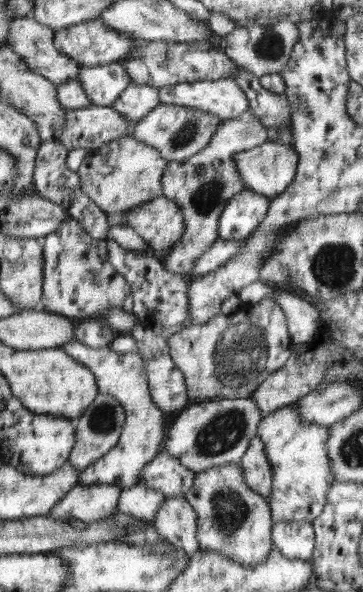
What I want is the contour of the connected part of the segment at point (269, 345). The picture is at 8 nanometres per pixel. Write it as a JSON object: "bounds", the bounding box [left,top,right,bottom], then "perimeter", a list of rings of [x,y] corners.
{"bounds":[167,297,292,400],"perimeter":[[[265,297],[256,305],[246,305],[238,313],[212,317],[204,325],[188,324],[180,333],[167,339],[172,362],[185,378],[188,398],[212,400],[224,398],[251,398],[259,386],[278,368],[282,367],[292,355],[291,336],[288,332],[288,319],[282,308],[273,300]]]}

